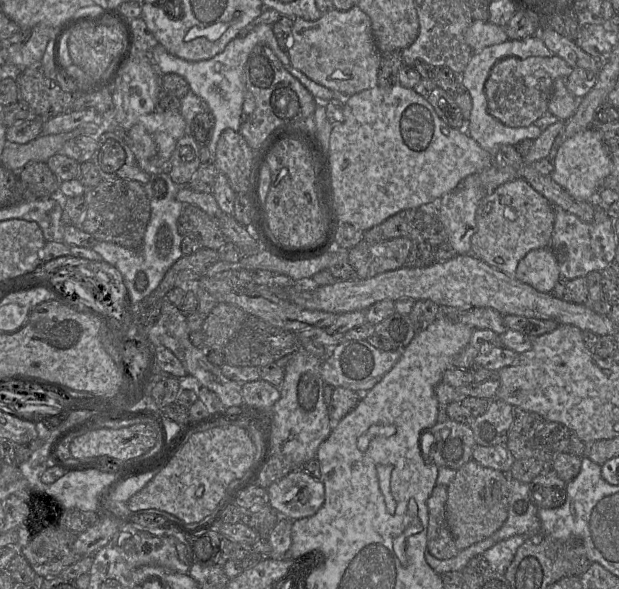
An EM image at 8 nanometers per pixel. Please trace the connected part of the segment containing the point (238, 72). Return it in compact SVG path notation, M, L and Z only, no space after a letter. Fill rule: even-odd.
M259 24L250 31L242 30L221 53L208 60L192 62L181 59L168 53L159 43L151 51L151 59L159 74L175 73L182 76L188 82L190 90L203 100L206 108L213 114L215 125L208 146L213 164L215 163L217 142L222 131L227 128L239 131L245 96L245 64L250 52L259 43L269 46L284 66L291 64L288 54L280 48L272 25L269 24Z

